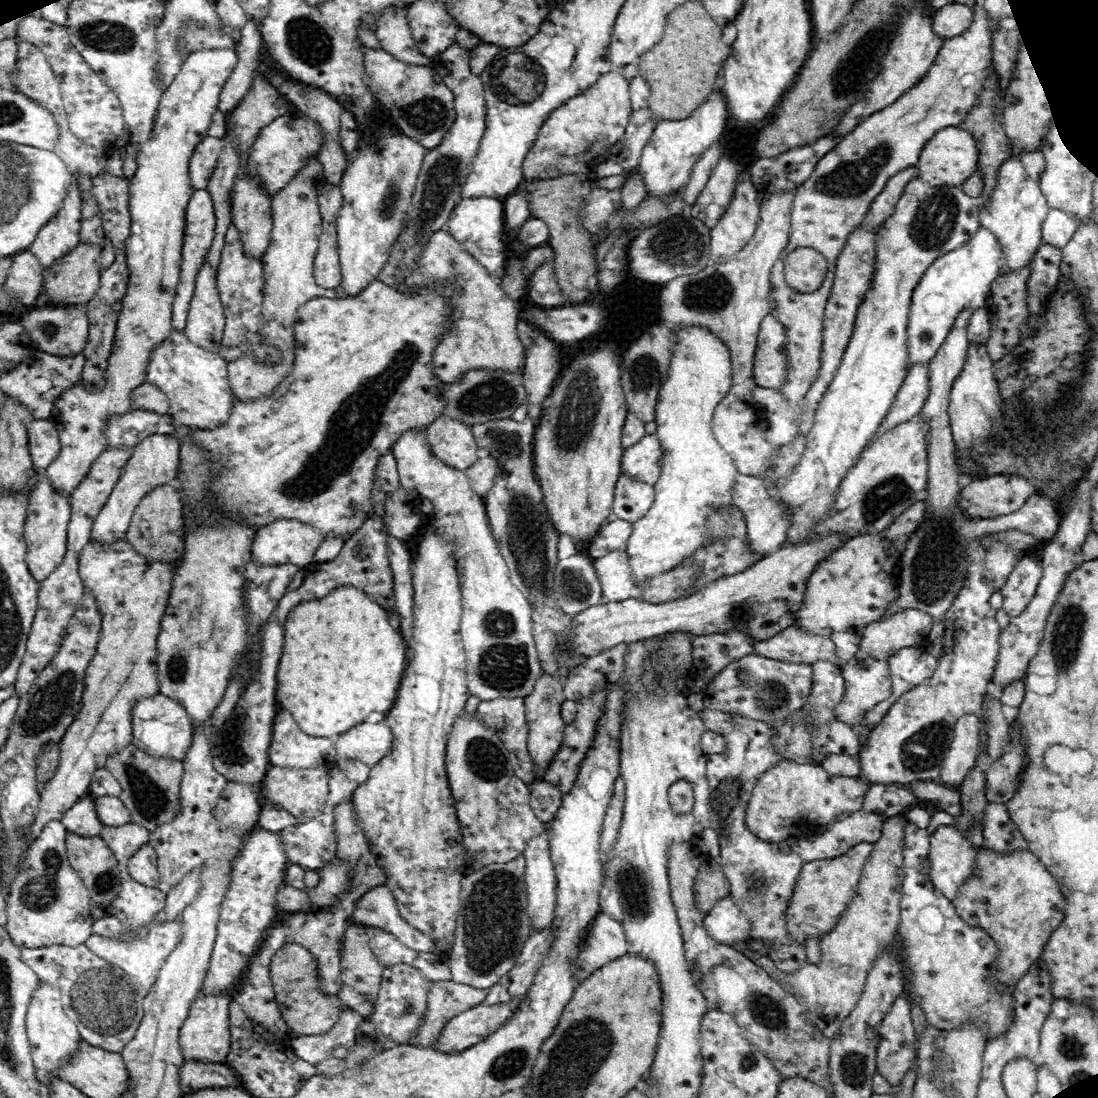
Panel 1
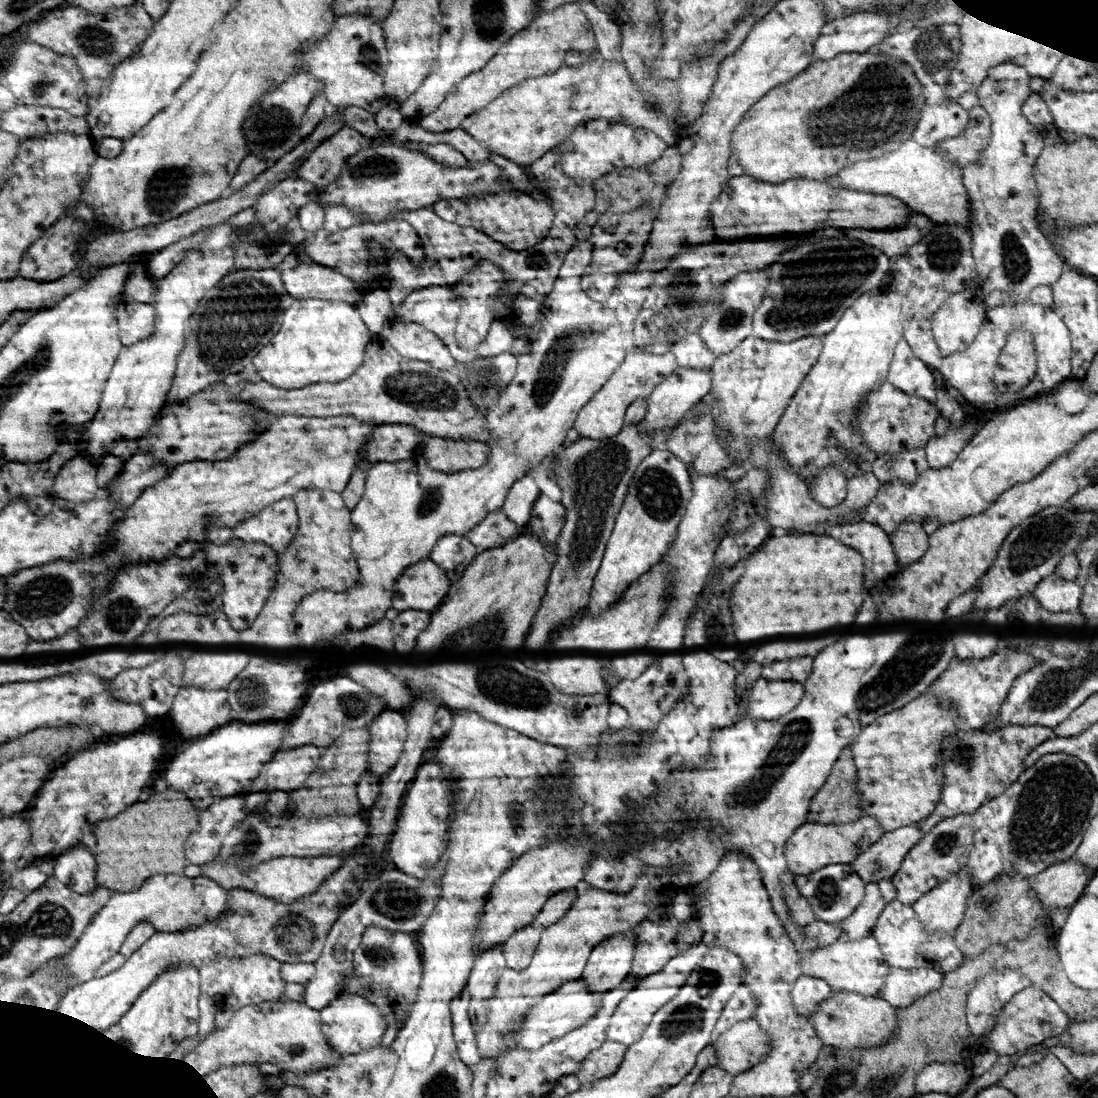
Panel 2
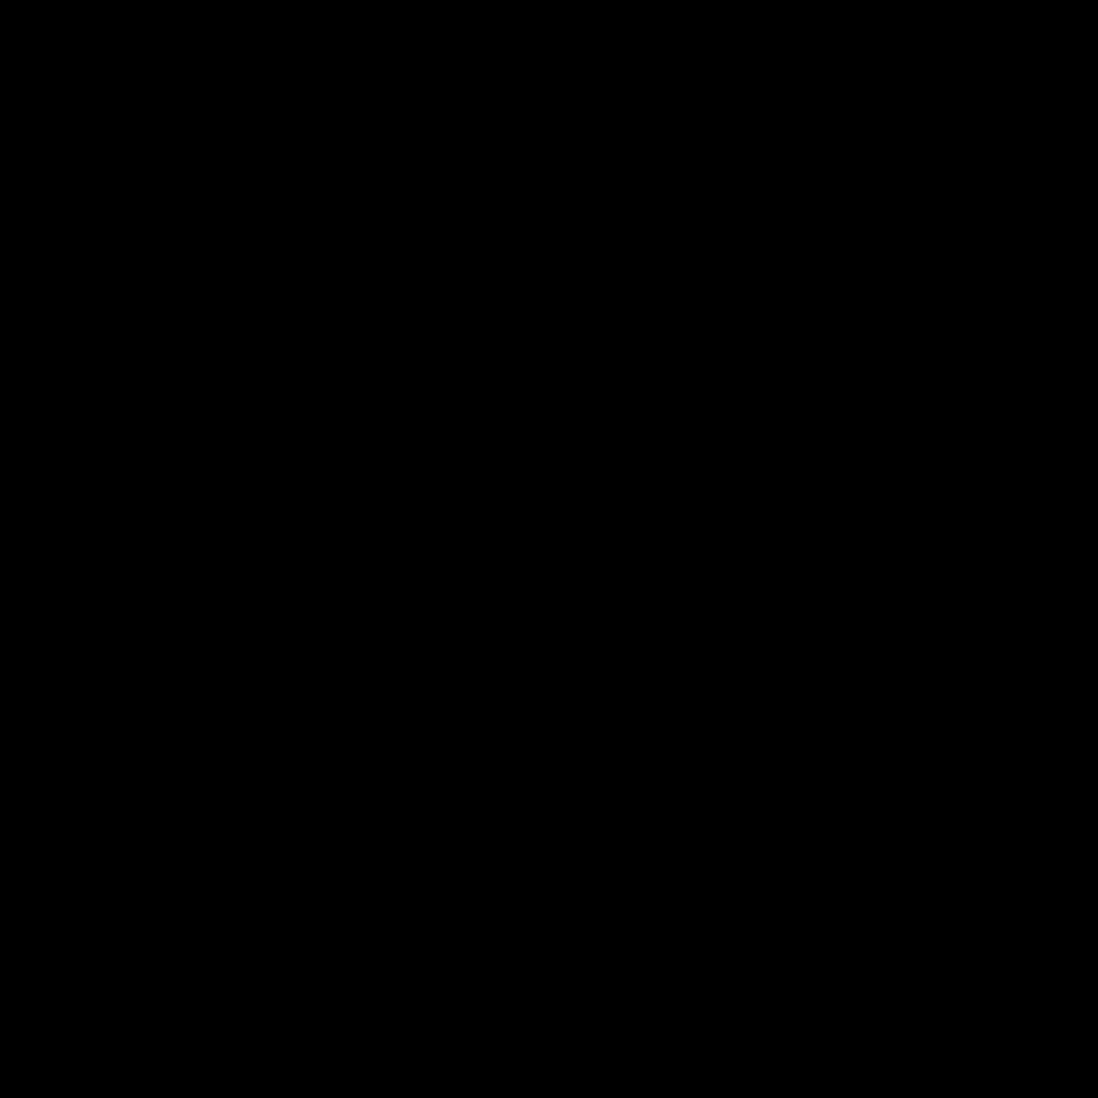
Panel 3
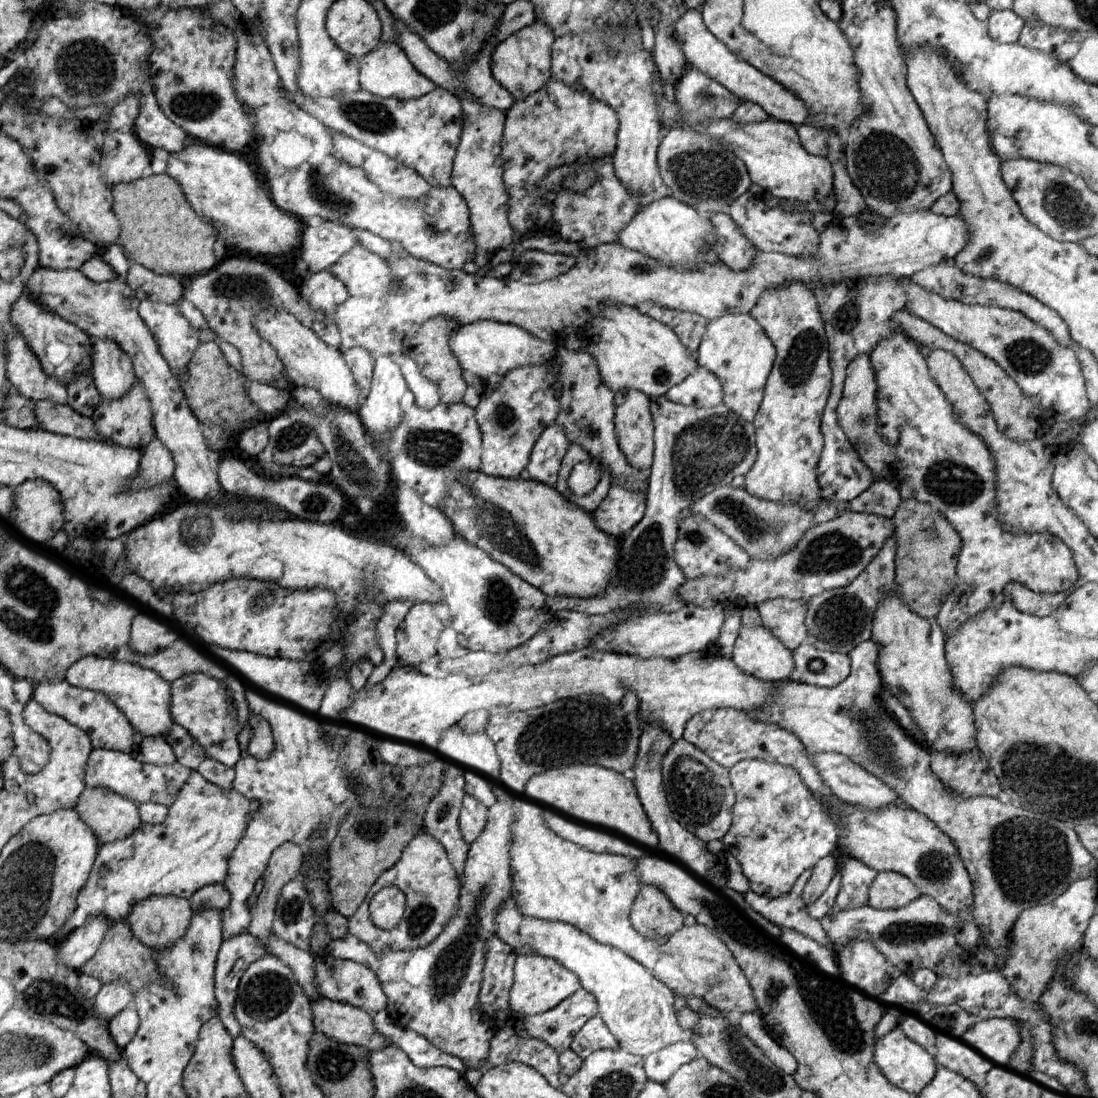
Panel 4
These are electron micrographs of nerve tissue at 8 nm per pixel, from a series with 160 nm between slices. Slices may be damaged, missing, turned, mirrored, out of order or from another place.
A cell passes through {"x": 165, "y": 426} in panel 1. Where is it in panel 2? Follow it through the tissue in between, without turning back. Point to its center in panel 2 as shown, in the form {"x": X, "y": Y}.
{"x": 834, "y": 892}

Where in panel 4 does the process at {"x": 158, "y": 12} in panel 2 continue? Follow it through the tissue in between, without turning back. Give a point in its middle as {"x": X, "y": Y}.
{"x": 1003, "y": 26}

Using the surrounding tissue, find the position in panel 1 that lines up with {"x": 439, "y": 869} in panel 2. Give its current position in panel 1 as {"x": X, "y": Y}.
{"x": 439, "y": 217}

